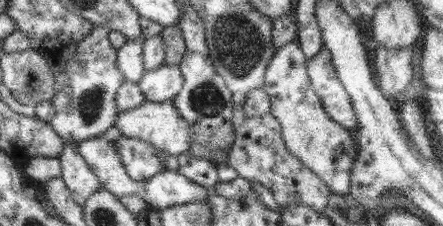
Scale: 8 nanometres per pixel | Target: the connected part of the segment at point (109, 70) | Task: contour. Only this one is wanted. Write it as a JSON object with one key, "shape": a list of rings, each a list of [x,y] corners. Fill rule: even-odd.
{"shape":[[[95,25],[80,43],[76,43],[73,58],[64,59],[57,67],[63,73],[62,86],[55,91],[53,99],[50,100],[52,116],[48,124],[65,145],[114,132],[114,123],[121,112],[116,106],[116,93],[126,78],[118,69],[117,50],[112,47],[108,32],[108,28]]]}

